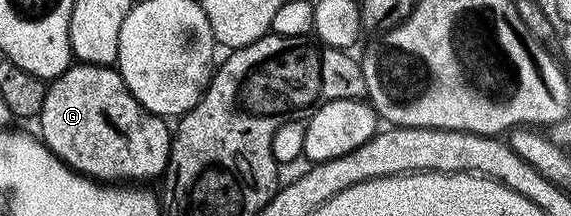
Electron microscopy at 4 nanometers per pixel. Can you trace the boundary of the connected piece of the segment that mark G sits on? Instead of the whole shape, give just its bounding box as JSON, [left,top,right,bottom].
[39,61,171,185]

